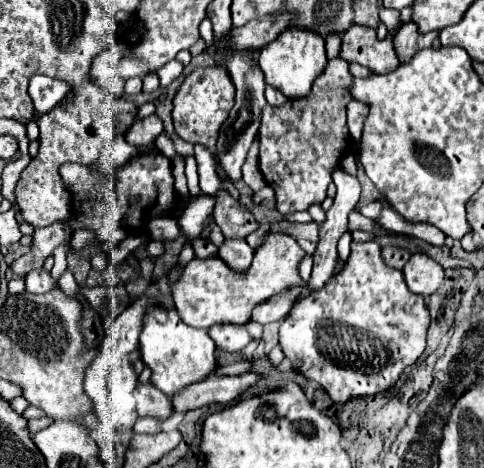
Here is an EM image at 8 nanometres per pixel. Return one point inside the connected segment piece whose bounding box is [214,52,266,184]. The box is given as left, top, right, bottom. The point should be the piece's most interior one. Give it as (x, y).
(236, 135)

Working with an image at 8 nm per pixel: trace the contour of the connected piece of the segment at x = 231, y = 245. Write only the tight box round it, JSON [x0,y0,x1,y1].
[218,240,254,274]

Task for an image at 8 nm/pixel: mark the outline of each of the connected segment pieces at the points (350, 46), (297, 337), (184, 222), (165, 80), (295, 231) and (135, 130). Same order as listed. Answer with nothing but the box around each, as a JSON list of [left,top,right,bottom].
[[340,24,400,74],[280,240,430,404],[178,194,216,244],[156,60,184,88],[270,222,318,254],[126,114,162,148]]

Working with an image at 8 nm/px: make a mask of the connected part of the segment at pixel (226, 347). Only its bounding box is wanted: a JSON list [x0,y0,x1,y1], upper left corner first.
[208,324,252,352]

